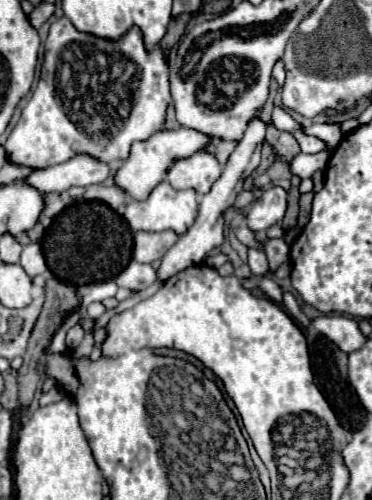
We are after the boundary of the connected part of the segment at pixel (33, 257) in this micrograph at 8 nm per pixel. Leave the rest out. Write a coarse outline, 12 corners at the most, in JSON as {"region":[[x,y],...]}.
{"region":[[39,243],[21,253],[21,267],[29,277],[41,275],[47,265]]}

